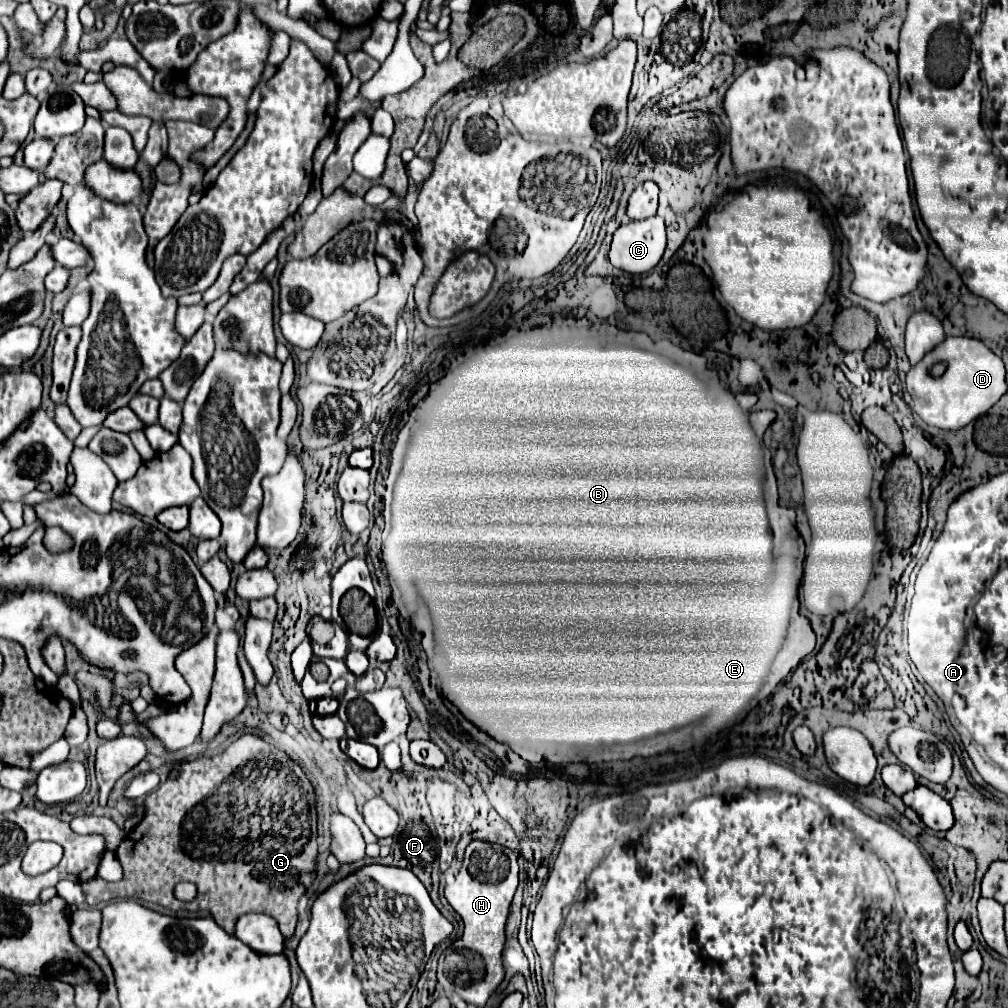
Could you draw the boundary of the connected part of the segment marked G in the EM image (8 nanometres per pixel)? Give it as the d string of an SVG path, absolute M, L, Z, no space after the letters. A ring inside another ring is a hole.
M242 733L226 751L182 763L176 779L166 779L164 785L146 795L144 809L146 815L140 825L118 845L124 879L118 883L106 883L102 877L84 881L82 891L88 905L106 903L110 899L142 899L172 911L204 909L228 935L234 935L238 917L246 913L266 913L278 921L284 943L294 937L298 921L296 907L316 877L318 857L316 795L298 761L256 733ZM178 881L196 883L198 897L190 903L178 901L172 895Z

